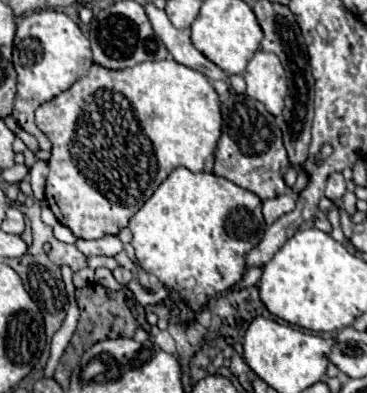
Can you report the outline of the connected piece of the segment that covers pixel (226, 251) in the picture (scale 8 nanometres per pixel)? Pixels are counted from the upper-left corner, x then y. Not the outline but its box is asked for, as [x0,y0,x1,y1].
[128,168,266,312]

